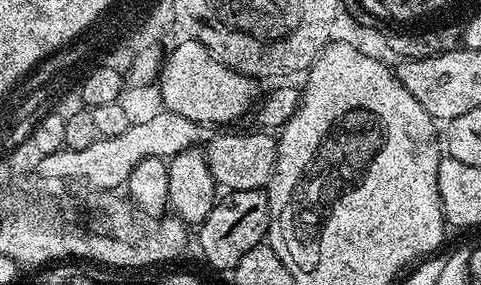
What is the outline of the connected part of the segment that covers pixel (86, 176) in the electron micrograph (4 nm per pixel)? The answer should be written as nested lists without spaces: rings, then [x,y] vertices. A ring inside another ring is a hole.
[[[164,108],[158,111],[141,122],[130,123],[119,136],[98,137],[92,145],[83,150],[69,151],[64,148],[40,157],[36,167],[39,176],[59,180],[59,184],[63,184],[65,180],[79,180],[80,184],[87,185],[93,194],[117,187],[120,189],[126,185],[128,177],[139,161],[147,158],[170,159],[177,153],[190,151],[205,144],[215,135],[212,127],[197,124],[175,111]]]

